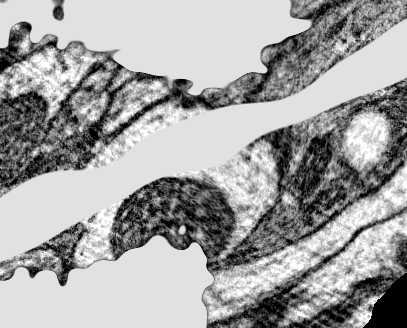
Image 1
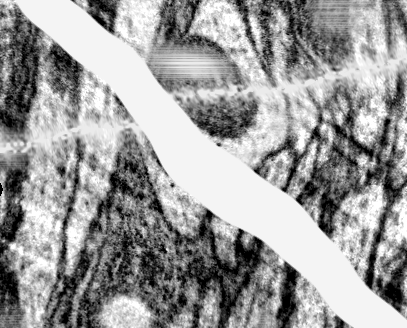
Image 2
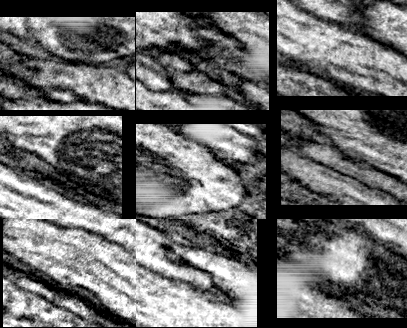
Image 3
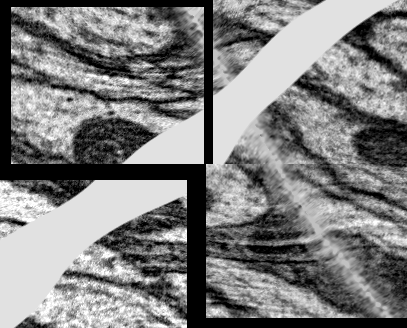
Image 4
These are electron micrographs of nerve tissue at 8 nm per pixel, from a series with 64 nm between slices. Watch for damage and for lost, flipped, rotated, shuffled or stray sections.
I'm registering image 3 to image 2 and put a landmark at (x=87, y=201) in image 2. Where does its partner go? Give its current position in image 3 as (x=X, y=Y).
(x=191, y=273)

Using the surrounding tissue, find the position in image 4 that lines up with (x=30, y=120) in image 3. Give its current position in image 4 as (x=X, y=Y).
(x=53, y=121)

